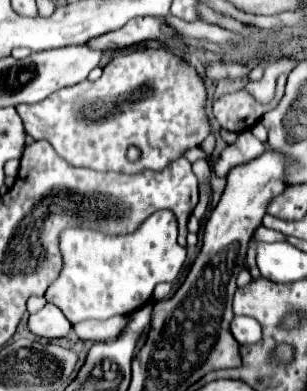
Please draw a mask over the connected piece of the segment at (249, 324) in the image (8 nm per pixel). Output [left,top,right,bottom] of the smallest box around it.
[231,316,263,346]

